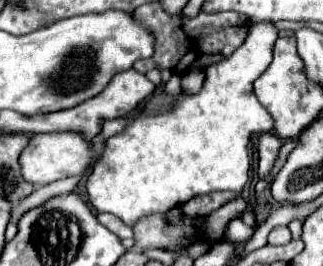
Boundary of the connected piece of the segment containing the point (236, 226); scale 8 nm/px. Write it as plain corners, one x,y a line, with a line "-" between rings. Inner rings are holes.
241,218
231,220
231,222
227,224
227,228
225,228
225,240
231,240
231,242
235,242
235,244
249,240
249,236
251,236
251,234
253,234
253,232
251,232
251,228
243,226

